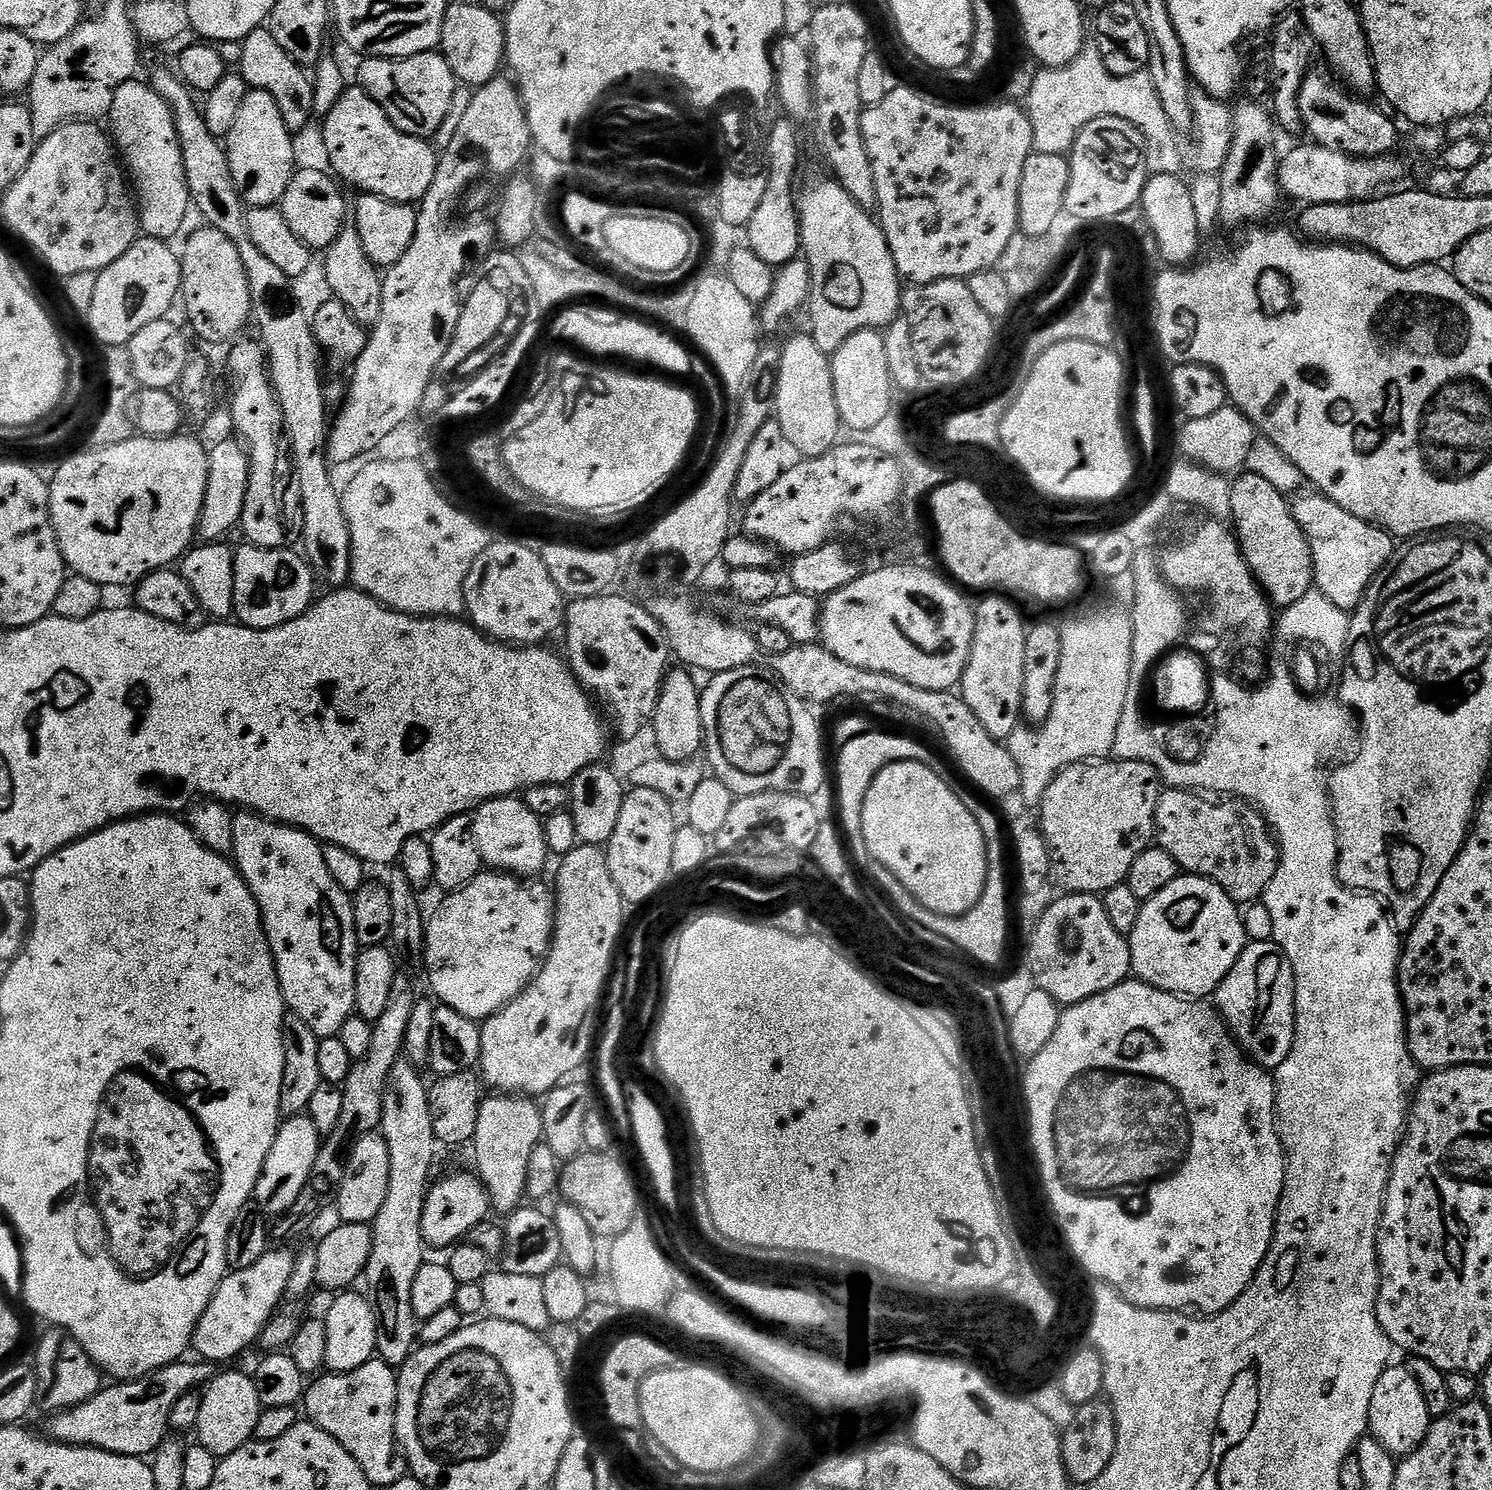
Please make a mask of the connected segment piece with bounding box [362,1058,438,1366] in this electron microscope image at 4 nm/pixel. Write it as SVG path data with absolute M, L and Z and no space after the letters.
M399 1058L386 1078L379 1131L390 1150L390 1187L386 1189L386 1202L378 1210L378 1218L370 1225L372 1249L362 1277L378 1326L376 1356L393 1366L405 1364L418 1347L418 1321L414 1306L410 1306L410 1294L414 1278L426 1262L422 1214L438 1149L430 1118L429 1085L426 1080L424 1084L420 1072L417 1065Z

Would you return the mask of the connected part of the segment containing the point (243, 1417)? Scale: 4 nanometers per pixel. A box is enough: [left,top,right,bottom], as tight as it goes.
[194,1371,261,1458]

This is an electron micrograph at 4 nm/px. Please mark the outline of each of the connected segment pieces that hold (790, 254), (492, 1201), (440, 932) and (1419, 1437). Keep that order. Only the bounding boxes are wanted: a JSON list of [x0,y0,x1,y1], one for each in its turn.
[[744,114,800,268],[474,1094,542,1213],[422,870,556,1022],[1368,1366,1434,1458]]

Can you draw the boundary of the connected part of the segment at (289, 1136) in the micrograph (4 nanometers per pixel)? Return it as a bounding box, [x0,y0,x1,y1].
[254,1114,322,1218]

